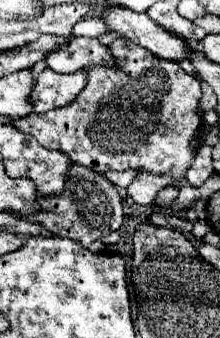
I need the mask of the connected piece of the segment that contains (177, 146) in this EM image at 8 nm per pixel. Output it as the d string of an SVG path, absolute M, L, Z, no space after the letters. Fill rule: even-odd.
M116 39L108 45L116 65L90 65L86 67L86 87L78 93L78 97L60 109L52 109L48 113L36 115L30 113L16 121L16 127L28 135L32 135L42 147L56 149L66 153L74 163L94 169L96 173L106 171L146 171L154 175L170 175L174 179L172 185L164 187L156 195L158 207L168 207L180 193L180 183L186 177L188 167L196 155L196 137L202 127L202 115L198 111L198 103L202 97L200 81L192 75L186 75L176 61L160 59L152 55L148 49L140 49L132 45L128 39Z

